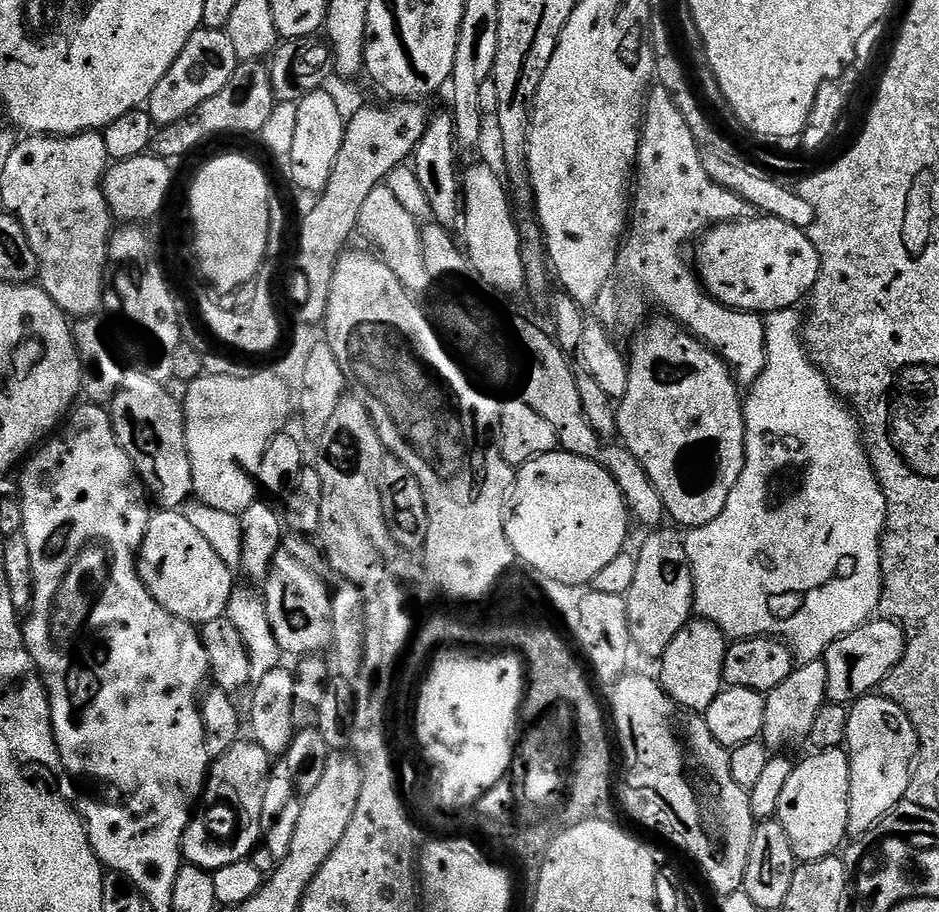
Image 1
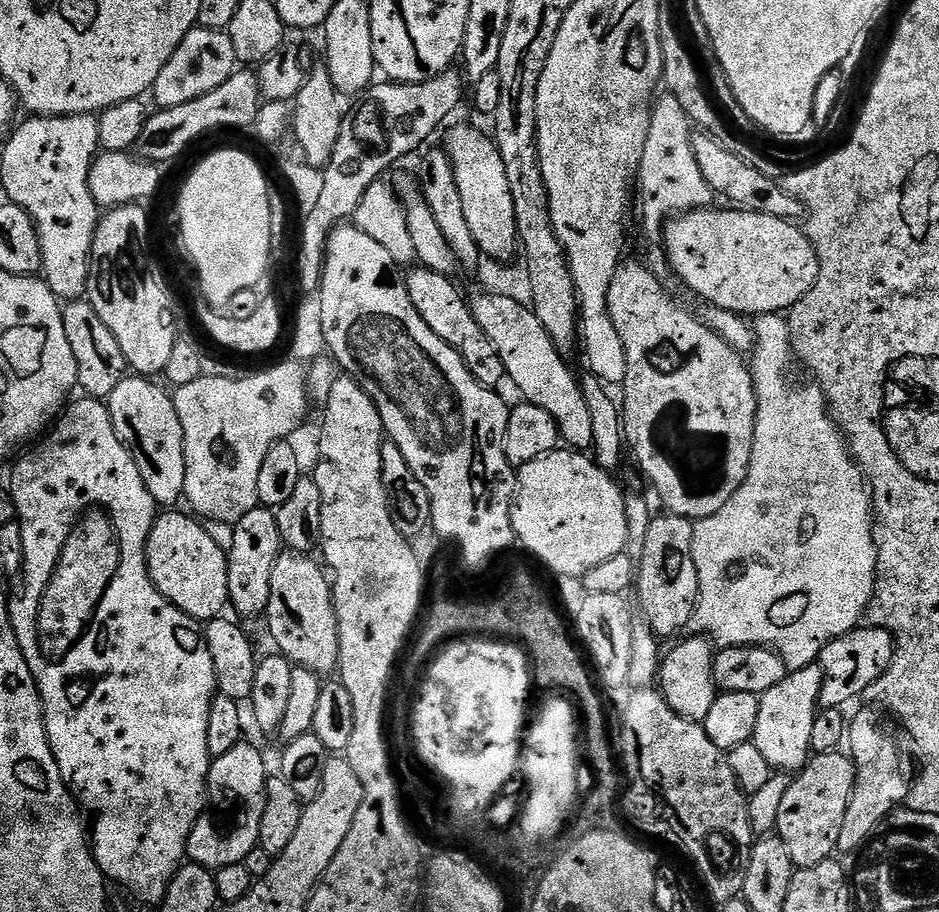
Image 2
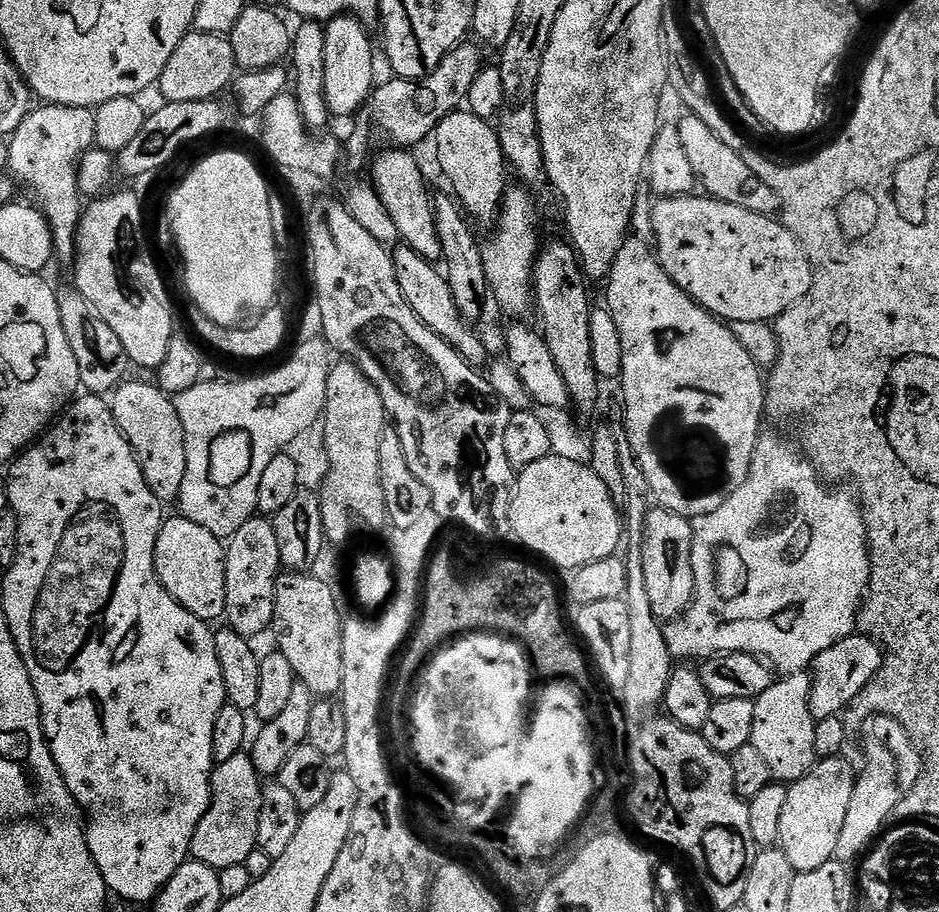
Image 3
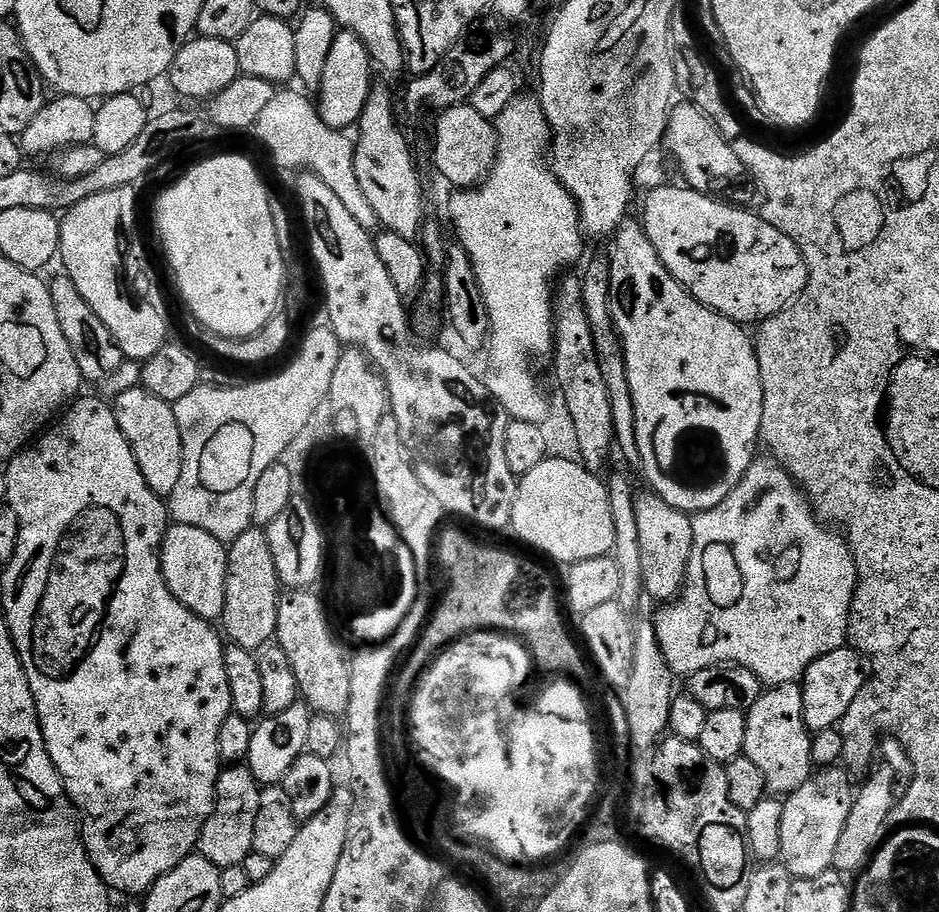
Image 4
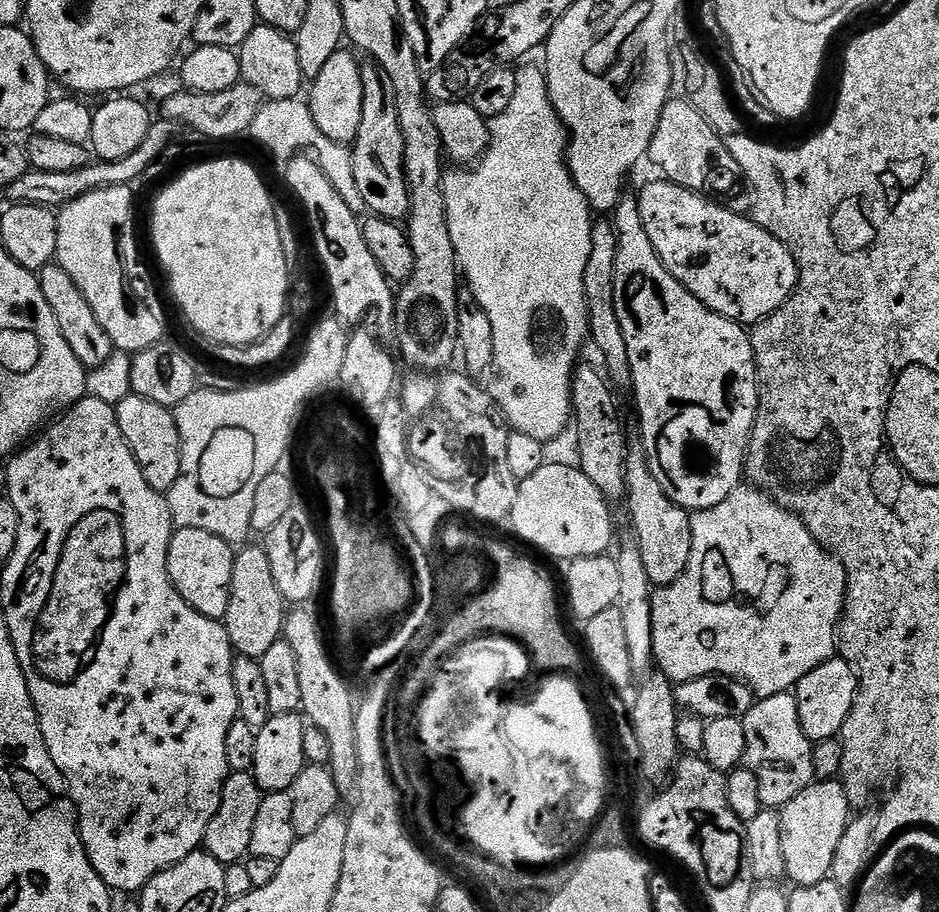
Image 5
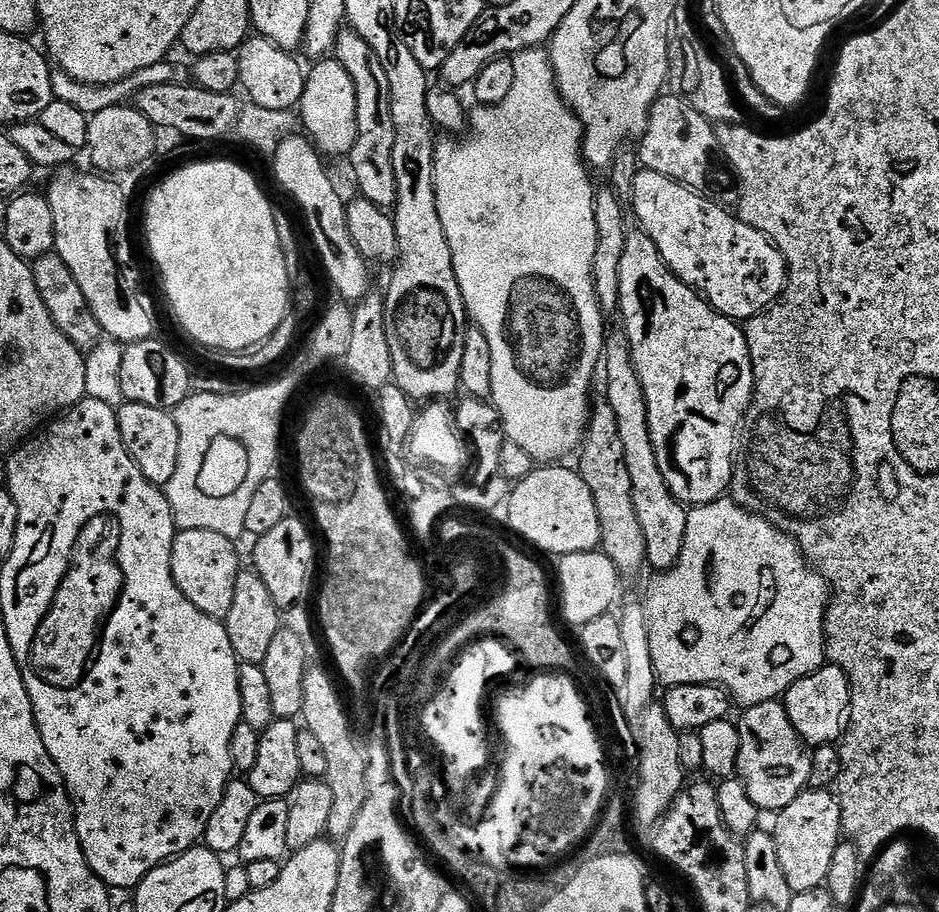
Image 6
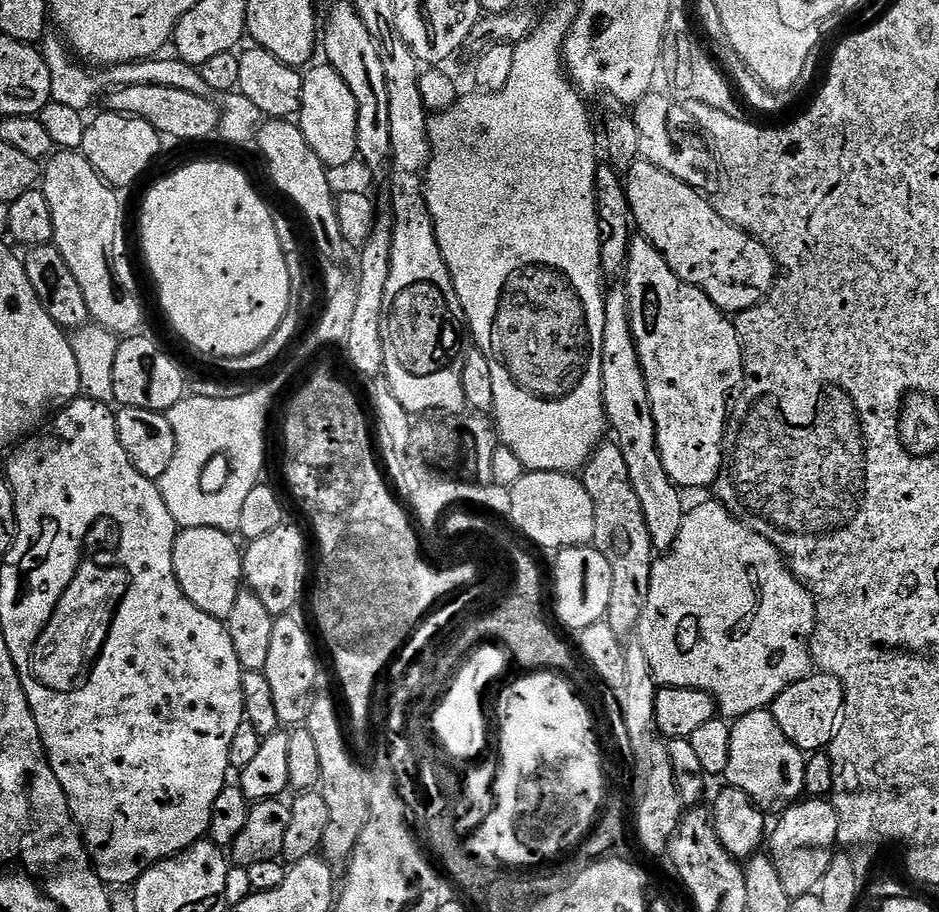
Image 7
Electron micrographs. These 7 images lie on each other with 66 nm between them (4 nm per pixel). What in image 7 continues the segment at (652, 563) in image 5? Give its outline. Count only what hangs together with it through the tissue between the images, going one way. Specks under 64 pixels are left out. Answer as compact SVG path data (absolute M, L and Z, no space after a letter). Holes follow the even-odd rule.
M623 287L609 291L604 297L604 309L606 330L602 342L602 390L605 412L613 433L616 432L616 443L622 450L631 485L642 505L652 547L657 553L663 554L674 546L679 531L682 530L686 507L684 508L684 500L680 497L683 496L681 489L673 484L662 466L662 458L656 445L653 407L650 406L646 378L634 342L627 291Z

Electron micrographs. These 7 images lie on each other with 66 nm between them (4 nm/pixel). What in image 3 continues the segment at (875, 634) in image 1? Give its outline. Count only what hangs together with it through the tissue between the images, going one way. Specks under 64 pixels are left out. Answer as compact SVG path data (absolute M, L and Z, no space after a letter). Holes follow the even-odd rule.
M859 634L846 637L842 642L830 646L830 650L822 650L822 654L818 654L818 658L810 665L810 714L815 720L840 716L876 677L883 661L884 654L880 645L870 637Z

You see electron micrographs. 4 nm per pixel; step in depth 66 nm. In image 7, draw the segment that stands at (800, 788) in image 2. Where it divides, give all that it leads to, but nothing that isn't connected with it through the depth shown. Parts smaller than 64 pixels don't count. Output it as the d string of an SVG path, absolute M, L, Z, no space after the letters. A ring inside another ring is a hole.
M804 798L779 813L777 820L780 821L776 829L770 832L770 855L774 866L778 866L778 878L782 878L788 896L805 896L807 892L819 889L820 880L826 874L826 866L830 866L837 847L836 809L827 799Z

